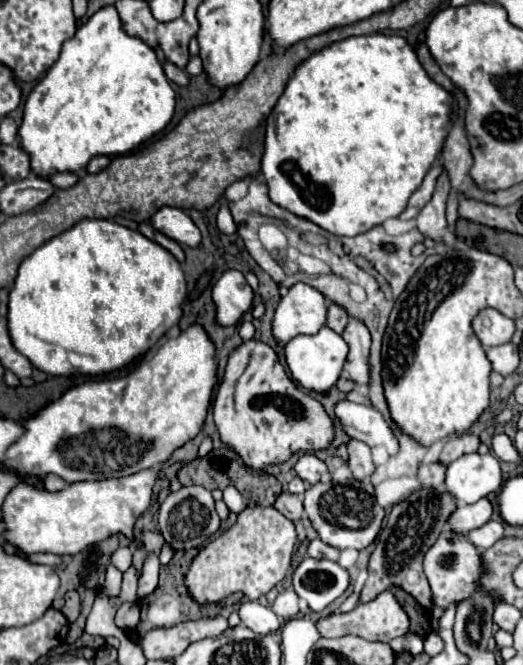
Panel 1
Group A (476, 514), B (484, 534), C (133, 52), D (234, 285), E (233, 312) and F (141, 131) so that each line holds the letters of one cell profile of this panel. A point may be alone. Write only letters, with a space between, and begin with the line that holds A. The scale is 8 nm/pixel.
A
B
C F
D E

